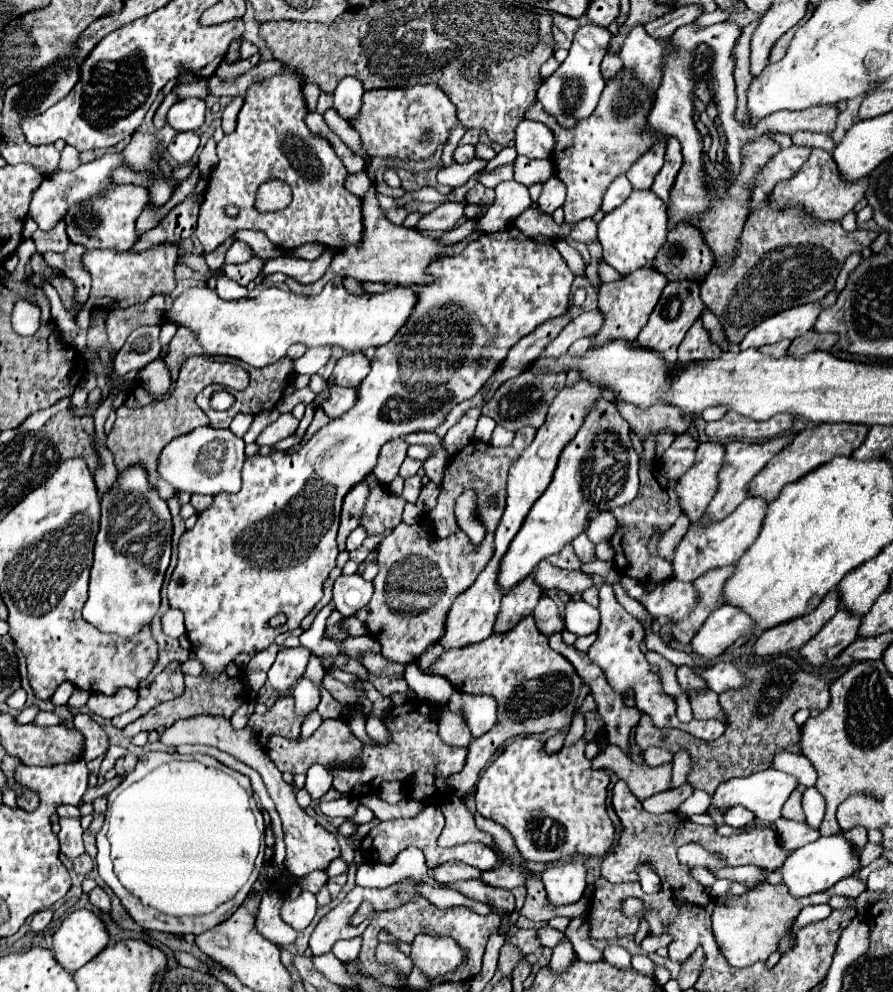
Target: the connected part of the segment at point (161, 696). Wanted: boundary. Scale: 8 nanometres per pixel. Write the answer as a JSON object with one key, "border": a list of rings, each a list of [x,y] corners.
{"border":[[[178,662],[168,664],[168,668],[162,674],[158,674],[148,688],[140,688],[138,690],[138,694],[140,694],[138,704],[127,712],[114,717],[112,724],[122,729],[146,714],[150,708],[158,706],[160,702],[174,700],[178,694],[182,694],[182,690],[184,690],[184,676],[176,668],[178,668]]]}

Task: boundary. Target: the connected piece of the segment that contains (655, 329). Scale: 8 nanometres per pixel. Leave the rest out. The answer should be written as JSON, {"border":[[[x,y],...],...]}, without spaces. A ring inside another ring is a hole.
{"border":[[[696,280],[668,282],[654,312],[650,314],[650,320],[646,322],[646,328],[642,328],[642,332],[638,334],[638,344],[658,348],[662,352],[662,356],[666,358],[666,362],[670,362],[670,364],[676,362],[676,348],[680,346],[686,330],[704,312],[704,308],[706,306],[702,306],[702,300],[700,300],[700,284]]]}

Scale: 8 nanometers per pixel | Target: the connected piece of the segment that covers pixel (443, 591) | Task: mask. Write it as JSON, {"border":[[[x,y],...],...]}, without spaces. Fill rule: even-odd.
{"border":[[[398,524],[378,546],[378,576],[374,578],[374,596],[372,600],[356,612],[356,616],[366,624],[372,638],[376,638],[382,646],[382,656],[388,660],[396,660],[408,664],[410,660],[418,660],[428,648],[438,644],[438,636],[442,636],[442,628],[446,628],[446,612],[450,604],[466,590],[478,572],[488,564],[494,554],[494,536],[486,534],[482,544],[476,548],[470,544],[470,538],[464,532],[456,532],[444,540],[432,536],[420,524]]]}

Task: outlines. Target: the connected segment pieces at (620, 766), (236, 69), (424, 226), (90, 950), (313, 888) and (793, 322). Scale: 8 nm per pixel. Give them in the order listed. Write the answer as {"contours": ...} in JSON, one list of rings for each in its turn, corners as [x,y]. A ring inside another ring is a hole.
{"contours":[[[[606,746],[590,762],[594,770],[612,770],[628,784],[638,800],[646,800],[662,790],[668,790],[672,784],[672,764],[648,768],[646,762],[634,762],[618,746]]],[[[256,53],[254,56],[237,61],[234,64],[227,64],[226,61],[222,61],[218,66],[215,74],[224,81],[233,81],[238,77],[246,73],[248,70],[256,66],[260,61],[260,54]]],[[[444,202],[430,214],[426,214],[416,228],[420,230],[452,230],[458,220],[464,218],[464,204],[462,202]]],[[[74,910],[54,934],[54,956],[68,970],[76,972],[110,942],[106,924],[90,910]]],[[[316,870],[312,874],[308,874],[304,880],[302,880],[302,888],[308,888],[312,894],[318,894],[322,886],[326,886],[326,872],[324,870]]],[[[818,302],[818,304],[794,306],[786,312],[780,312],[770,320],[764,320],[756,328],[752,328],[740,342],[740,348],[760,348],[764,344],[774,344],[782,338],[794,340],[796,336],[808,332],[814,326],[816,318],[820,316],[820,310],[822,306]]]]}

